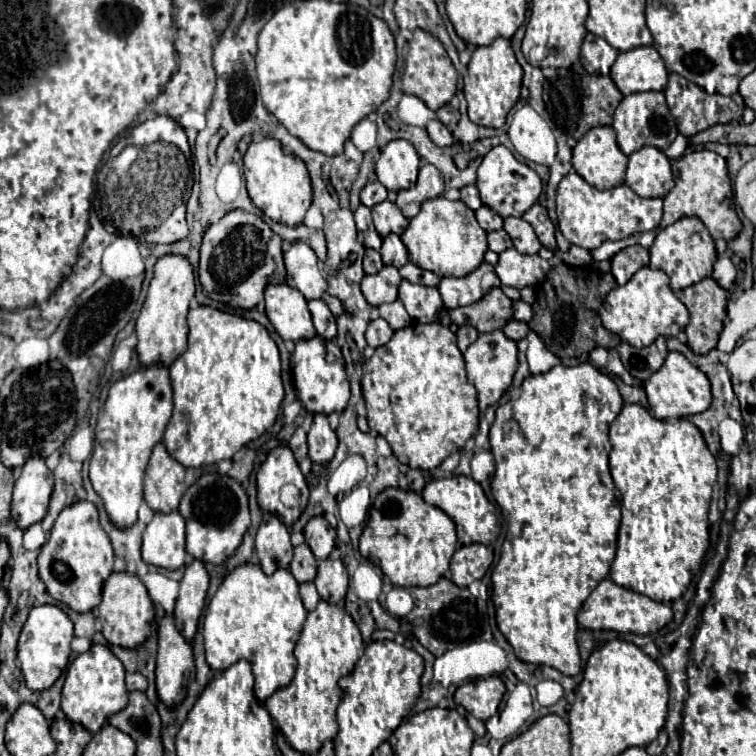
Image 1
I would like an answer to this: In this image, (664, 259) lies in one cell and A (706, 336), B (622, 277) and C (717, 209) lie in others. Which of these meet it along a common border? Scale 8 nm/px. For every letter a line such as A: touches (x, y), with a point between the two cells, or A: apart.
A: touches (693, 284)
B: touches (649, 256)
C: touches (698, 218)

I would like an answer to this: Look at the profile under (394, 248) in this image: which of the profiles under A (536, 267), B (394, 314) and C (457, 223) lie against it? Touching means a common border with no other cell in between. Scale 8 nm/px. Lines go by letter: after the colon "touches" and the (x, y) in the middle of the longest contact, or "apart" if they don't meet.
A: apart
B: apart
C: touches (405, 247)

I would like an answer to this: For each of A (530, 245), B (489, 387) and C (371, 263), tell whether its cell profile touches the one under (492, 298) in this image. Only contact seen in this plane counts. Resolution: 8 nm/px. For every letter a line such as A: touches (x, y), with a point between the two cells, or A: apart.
A: apart
B: touches (491, 332)
C: apart

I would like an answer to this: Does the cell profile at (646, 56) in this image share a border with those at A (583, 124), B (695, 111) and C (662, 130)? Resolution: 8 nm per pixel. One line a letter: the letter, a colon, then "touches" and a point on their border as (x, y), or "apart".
A: touches (616, 85)
B: touches (667, 82)
C: touches (644, 91)

